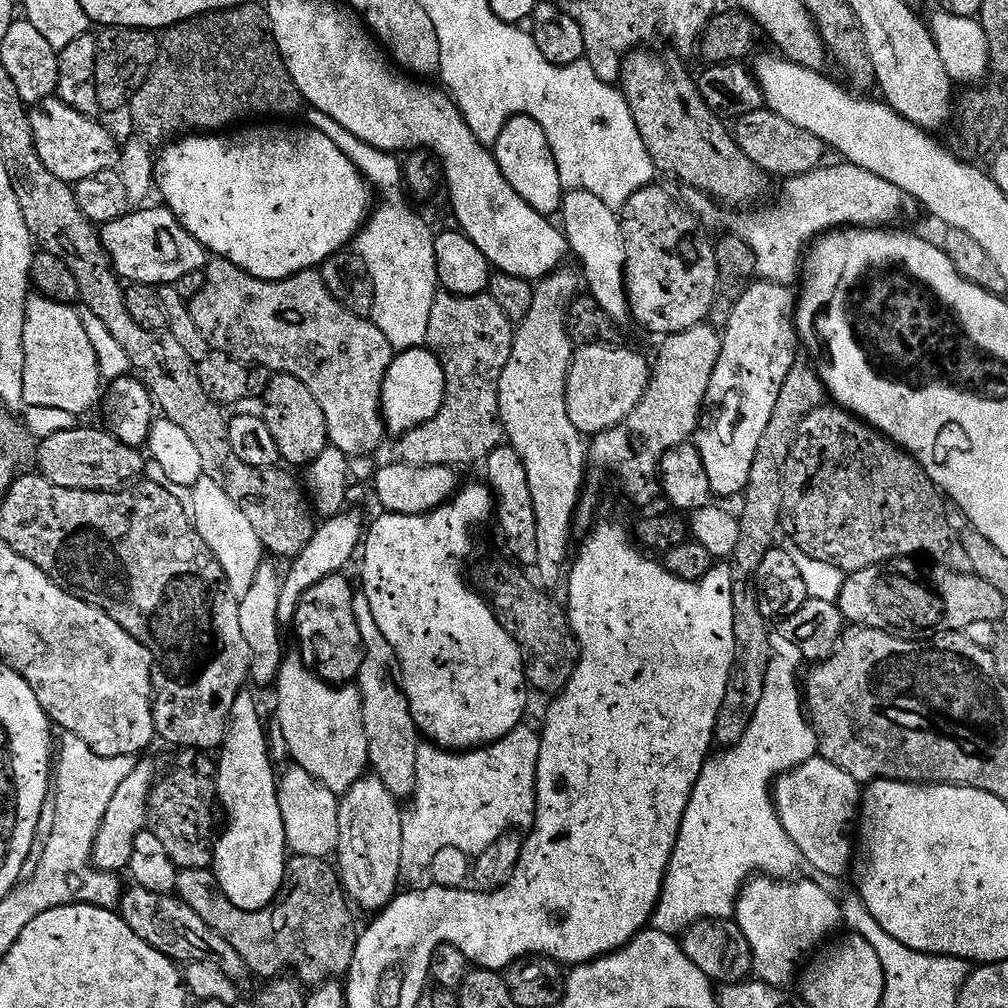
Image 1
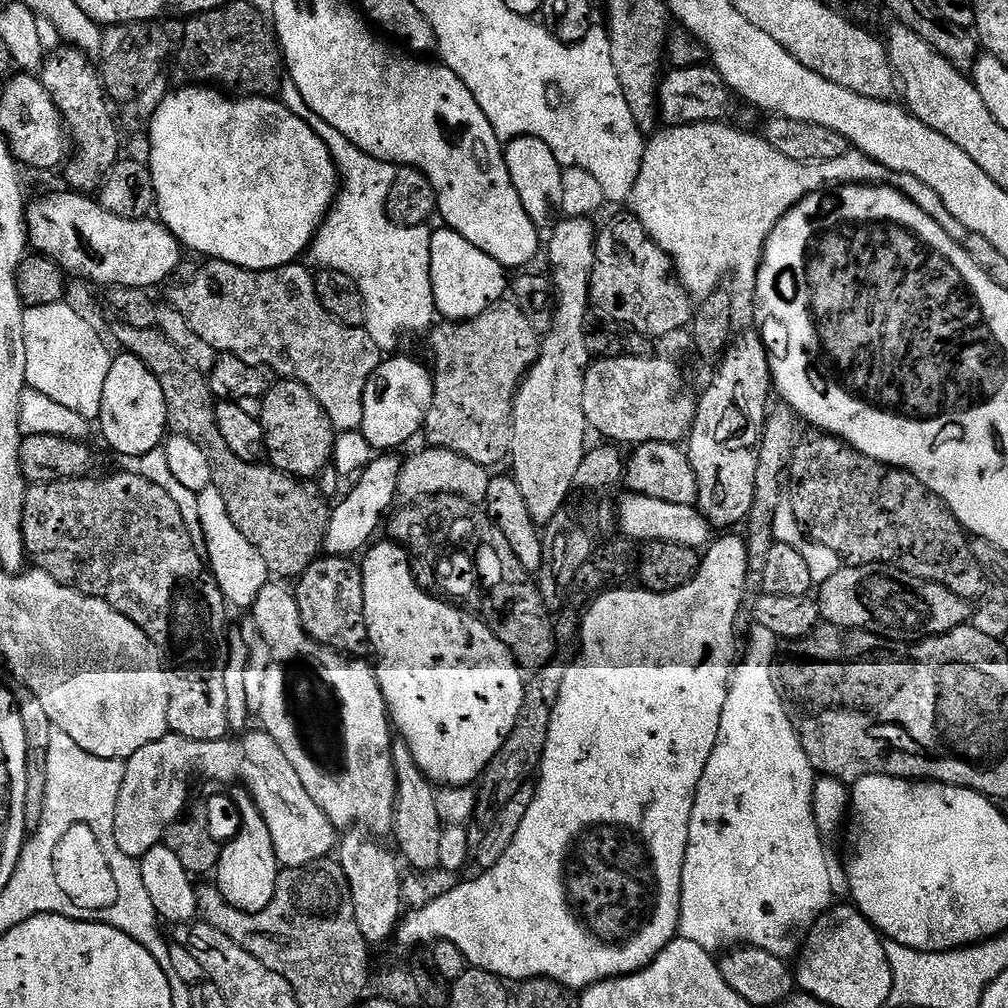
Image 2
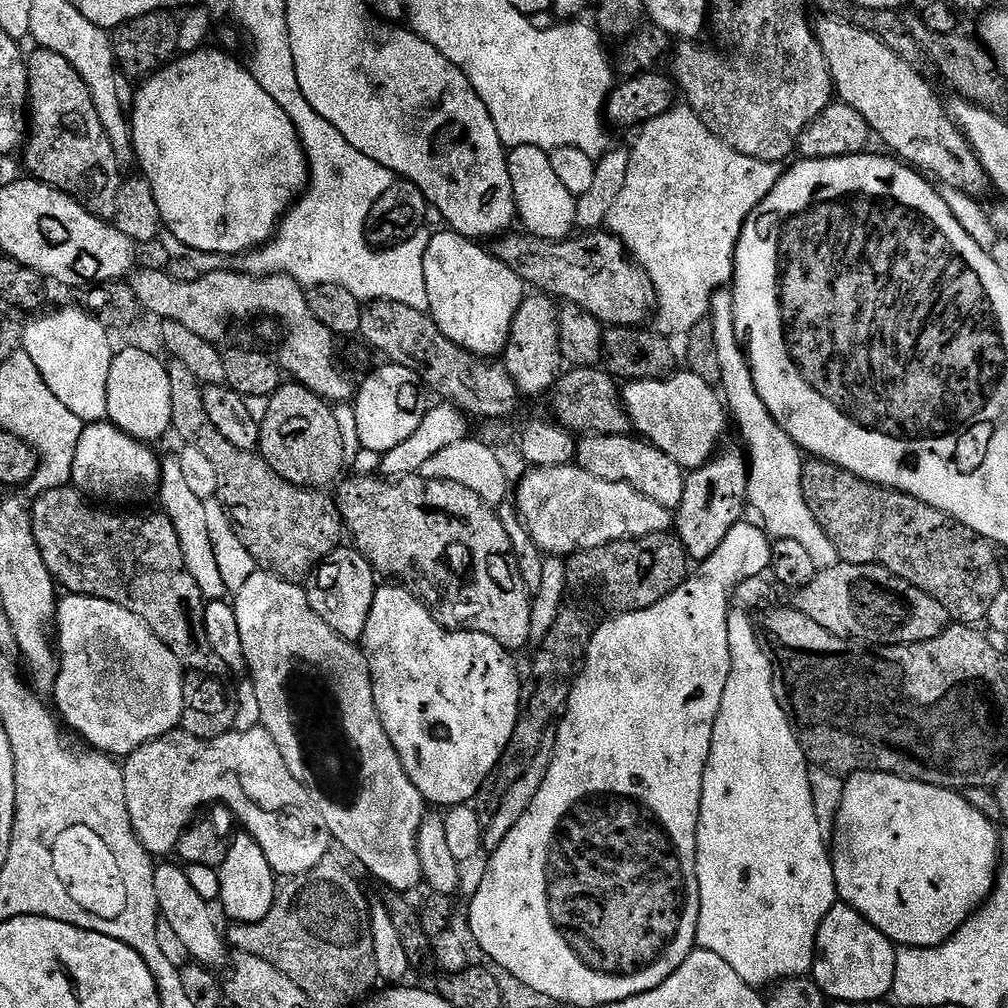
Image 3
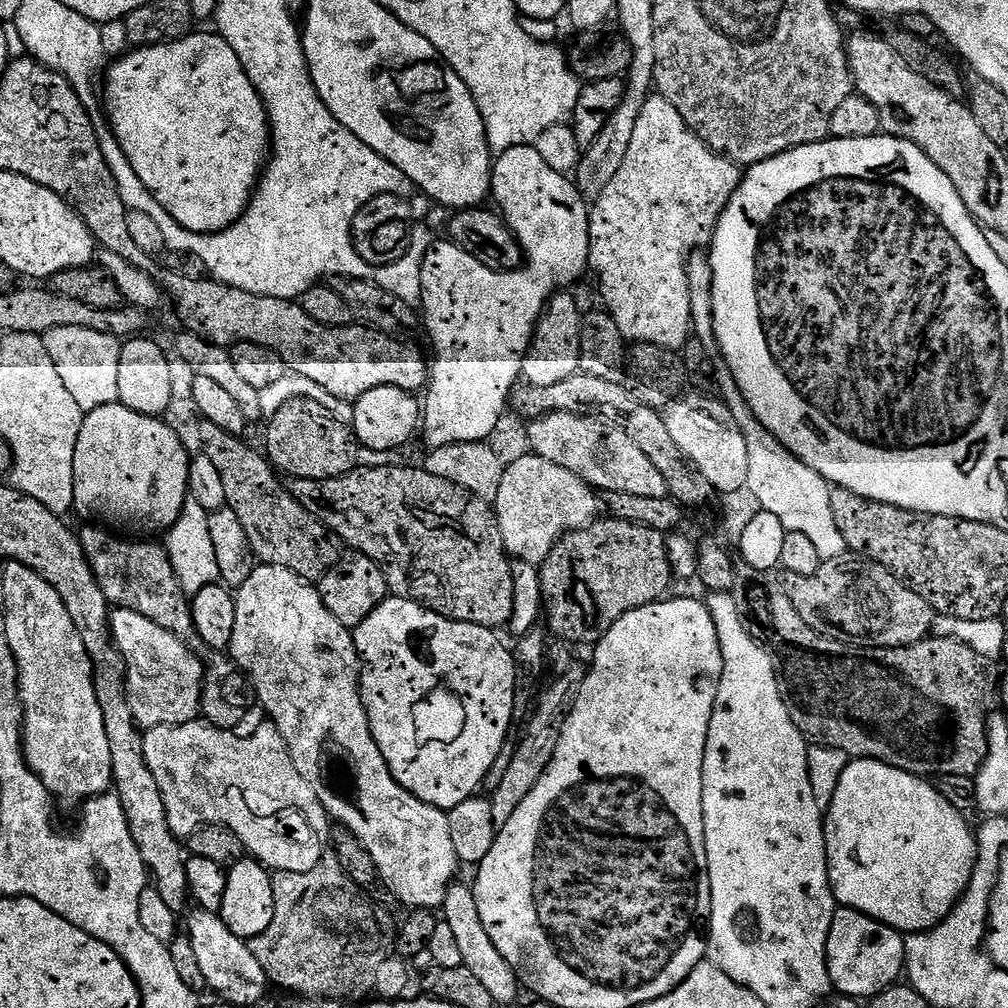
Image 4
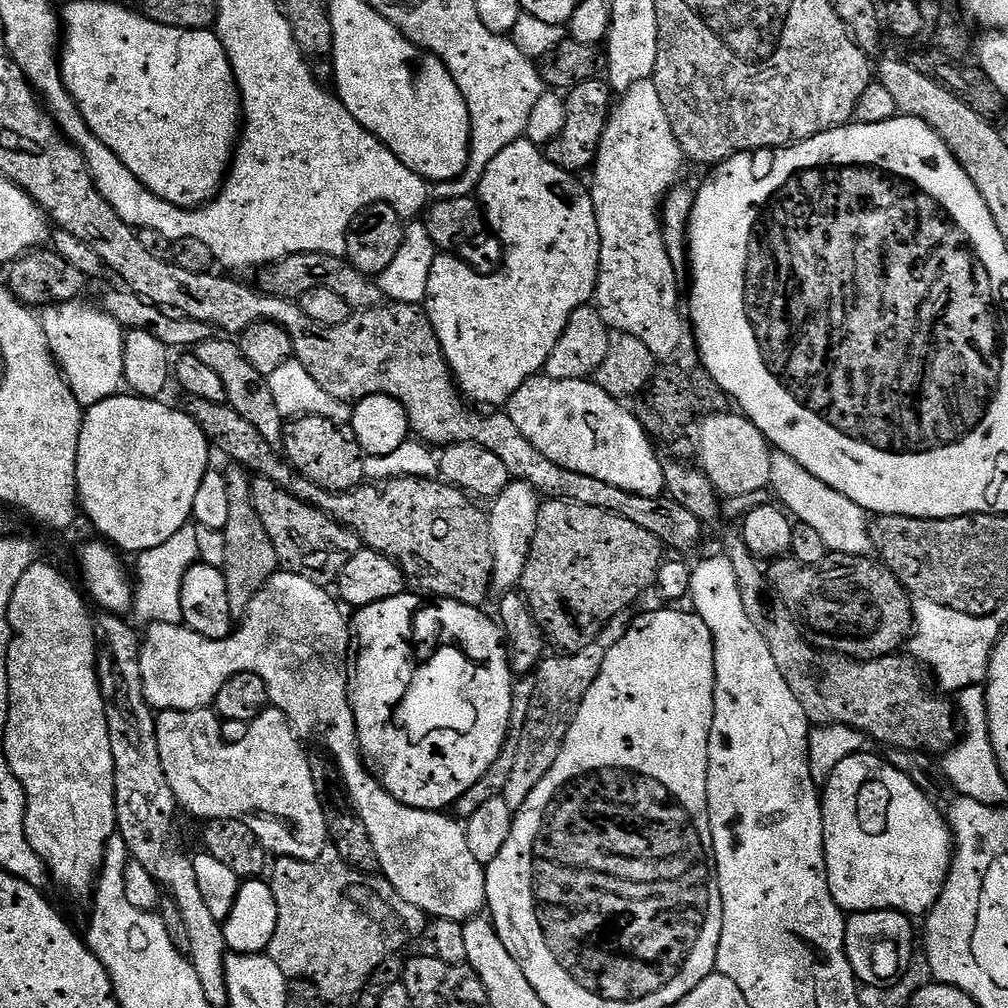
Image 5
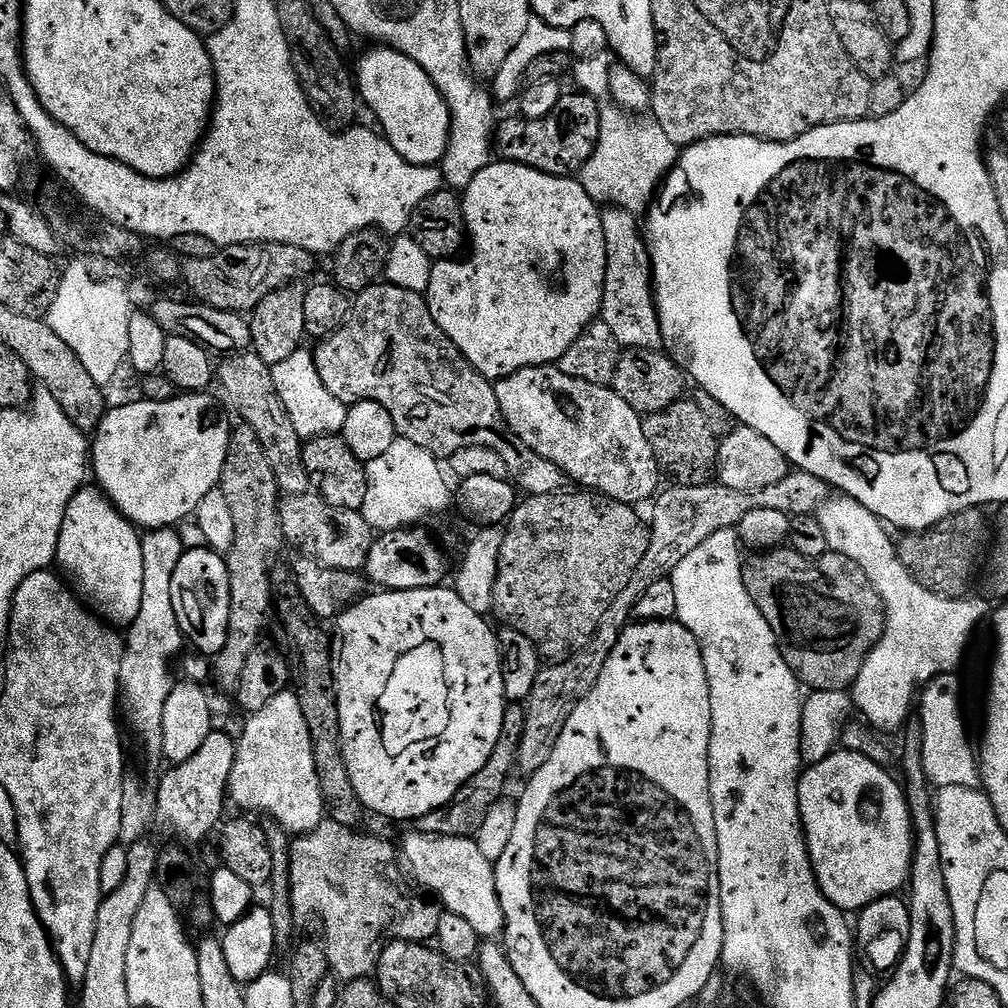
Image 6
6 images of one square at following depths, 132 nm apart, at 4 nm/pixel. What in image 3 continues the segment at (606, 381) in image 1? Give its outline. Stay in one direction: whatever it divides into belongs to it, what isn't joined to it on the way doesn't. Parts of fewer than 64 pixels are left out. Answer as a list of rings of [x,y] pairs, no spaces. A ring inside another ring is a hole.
[[[680,371],[662,380],[627,381],[622,388],[622,399],[631,427],[637,428],[635,431],[655,448],[670,454],[680,468],[691,470],[717,455],[730,416],[721,393],[713,385],[702,382],[698,374]]]

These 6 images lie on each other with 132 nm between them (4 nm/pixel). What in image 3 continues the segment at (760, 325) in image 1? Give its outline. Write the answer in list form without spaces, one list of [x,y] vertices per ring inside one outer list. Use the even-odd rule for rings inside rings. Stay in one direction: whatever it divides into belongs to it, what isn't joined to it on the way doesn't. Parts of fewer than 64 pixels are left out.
[[[739,447],[726,448],[707,464],[687,473],[682,502],[674,512],[674,535],[688,551],[689,561],[692,562],[710,558],[710,554],[722,546],[733,526],[745,519],[744,508],[746,512],[749,507],[748,461],[745,453]]]

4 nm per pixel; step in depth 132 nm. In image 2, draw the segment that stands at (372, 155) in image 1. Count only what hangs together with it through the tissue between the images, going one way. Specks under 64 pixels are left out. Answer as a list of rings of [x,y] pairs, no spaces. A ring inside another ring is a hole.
[[[291,78],[285,79],[281,83],[278,96],[291,112],[298,114],[298,118],[302,118],[312,127],[314,134],[318,134],[318,138],[322,138],[322,142],[326,142],[336,163],[340,183],[336,193],[336,203],[333,204],[331,212],[328,213],[324,223],[321,224],[316,236],[312,239],[310,257],[312,256],[313,262],[317,264],[315,266],[317,269],[341,272],[354,278],[358,290],[362,290],[362,302],[366,310],[364,323],[370,338],[374,338],[381,353],[395,353],[399,349],[396,347],[400,344],[400,336],[408,336],[411,332],[425,331],[424,333],[427,333],[433,327],[438,316],[432,293],[432,279],[430,278],[430,242],[433,229],[428,226],[401,228],[388,216],[388,195],[390,194],[390,186],[394,186],[397,165],[388,164],[384,160],[379,160],[358,150],[358,146],[354,146],[354,142],[350,142],[342,134],[338,134],[338,130],[334,130],[334,126],[322,122],[322,118],[318,118],[318,114],[314,114],[314,110],[310,110],[310,106],[306,106],[306,98],[302,98],[302,94],[298,94],[298,86],[294,86]]]

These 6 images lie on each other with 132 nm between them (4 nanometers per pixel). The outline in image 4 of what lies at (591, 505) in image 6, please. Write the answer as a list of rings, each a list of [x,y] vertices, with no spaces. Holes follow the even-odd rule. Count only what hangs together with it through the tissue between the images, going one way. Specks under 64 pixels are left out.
[[[615,518],[597,519],[589,528],[561,536],[550,550],[543,564],[539,565],[544,595],[543,615],[546,628],[557,641],[595,646],[604,635],[630,610],[638,610],[647,604],[657,603],[669,595],[668,587],[674,584],[672,567],[668,561],[668,541],[665,533],[644,528]]]

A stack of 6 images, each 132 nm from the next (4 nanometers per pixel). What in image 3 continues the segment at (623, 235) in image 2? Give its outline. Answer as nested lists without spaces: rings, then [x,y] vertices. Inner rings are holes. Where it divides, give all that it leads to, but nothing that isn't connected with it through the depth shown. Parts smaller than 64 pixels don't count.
[[[592,230],[581,240],[544,240],[527,231],[509,231],[491,241],[490,251],[501,260],[525,285],[532,284],[537,293],[582,306],[605,326],[631,328],[645,323],[656,307],[656,291],[646,274],[632,259],[617,236],[607,230]]]

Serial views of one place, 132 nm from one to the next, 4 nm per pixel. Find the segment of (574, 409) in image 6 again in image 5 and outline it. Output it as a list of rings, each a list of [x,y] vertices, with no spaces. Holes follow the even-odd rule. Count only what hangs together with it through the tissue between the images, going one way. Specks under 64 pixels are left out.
[[[546,375],[531,376],[526,382],[522,382],[522,386],[518,386],[518,390],[513,394],[507,402],[506,411],[508,417],[514,422],[514,426],[518,426],[518,430],[522,430],[522,434],[526,439],[534,445],[536,449],[546,458],[550,458],[550,462],[558,462],[558,466],[562,466],[566,470],[574,470],[574,474],[586,474],[590,478],[599,478],[600,481],[606,482],[610,486],[618,486],[618,490],[626,490],[630,494],[638,494],[646,498],[654,498],[655,496],[665,495],[664,490],[664,465],[661,457],[656,457],[658,451],[657,445],[651,436],[644,431],[640,425],[639,415],[635,411],[632,412],[621,401],[616,400],[610,394],[606,394],[606,390],[602,390],[600,385],[591,379],[586,380],[555,380]]]

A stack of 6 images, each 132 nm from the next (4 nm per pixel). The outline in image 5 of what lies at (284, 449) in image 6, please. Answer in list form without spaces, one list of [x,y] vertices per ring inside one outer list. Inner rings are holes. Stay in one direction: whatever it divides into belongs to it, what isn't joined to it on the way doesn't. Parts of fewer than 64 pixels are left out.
[[[213,338],[197,344],[194,354],[198,362],[203,362],[207,368],[214,370],[218,378],[222,378],[222,386],[226,386],[226,403],[229,408],[233,408],[246,422],[266,438],[266,442],[271,448],[279,449],[284,443],[285,417],[278,414],[278,406],[274,406],[274,398],[270,394],[270,386],[267,379],[246,362],[242,354],[239,343],[232,338]]]

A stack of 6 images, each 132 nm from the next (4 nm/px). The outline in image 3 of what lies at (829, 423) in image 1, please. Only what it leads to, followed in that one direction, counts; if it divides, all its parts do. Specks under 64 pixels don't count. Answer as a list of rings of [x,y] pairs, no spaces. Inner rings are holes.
[[[815,458],[809,459],[802,470],[802,494],[814,518],[830,542],[834,542],[834,550],[838,550],[843,563],[877,564],[890,570],[898,578],[910,582],[910,586],[942,602],[949,617],[957,624],[976,626],[979,620],[980,623],[987,621],[994,598],[1005,591],[1006,582],[1002,578],[997,545],[970,530],[970,526],[910,494],[883,488],[881,484],[871,484],[850,474],[850,470],[842,470],[836,464]]]

